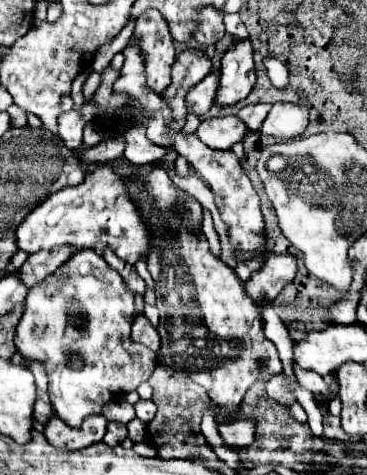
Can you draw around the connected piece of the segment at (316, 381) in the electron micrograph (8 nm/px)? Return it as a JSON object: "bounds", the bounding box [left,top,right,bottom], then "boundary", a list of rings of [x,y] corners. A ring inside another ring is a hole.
{"bounds":[294,364,328,394],"boundary":[[[294,364],[294,370],[296,370],[298,382],[300,382],[306,390],[318,392],[318,394],[324,394],[324,392],[326,392],[328,384],[326,384],[326,380],[324,380],[322,376],[318,376],[316,372],[306,372],[306,370],[302,370],[298,364]]]}

